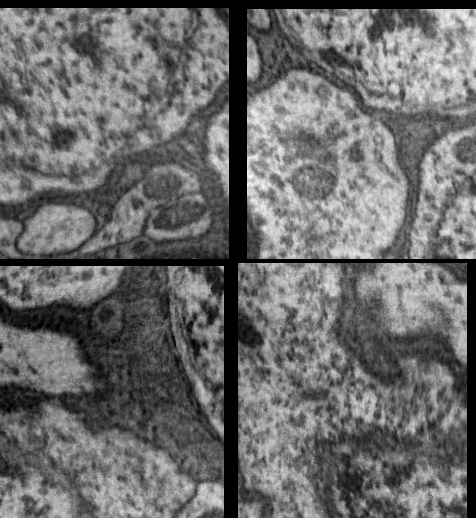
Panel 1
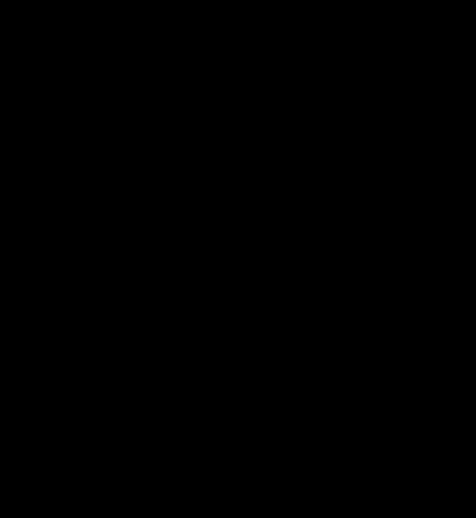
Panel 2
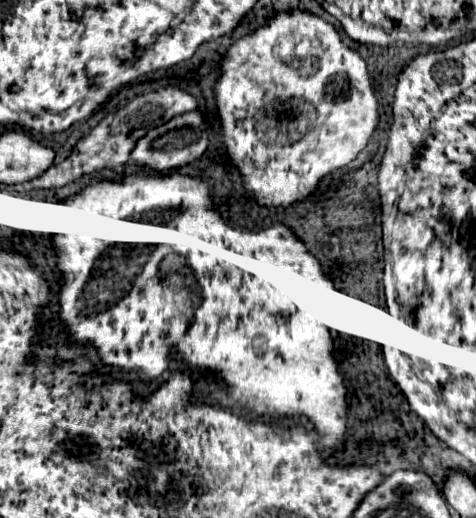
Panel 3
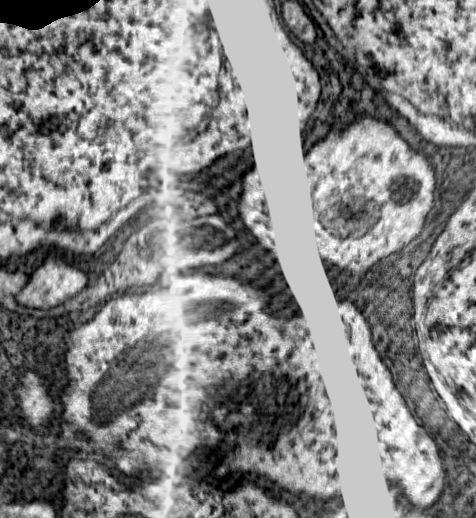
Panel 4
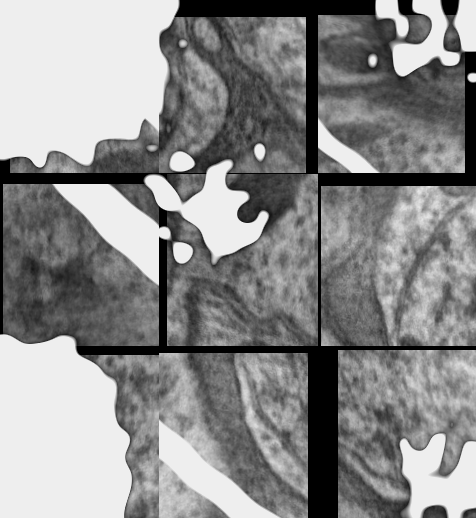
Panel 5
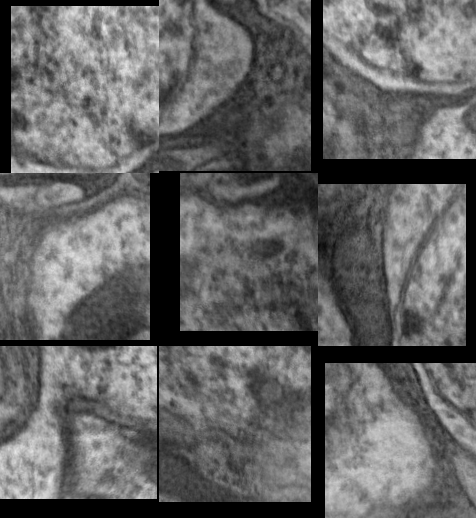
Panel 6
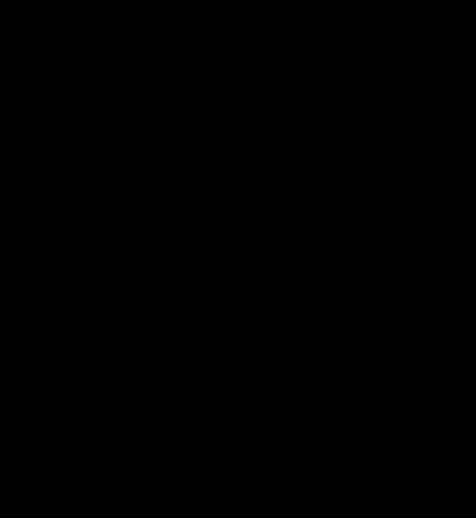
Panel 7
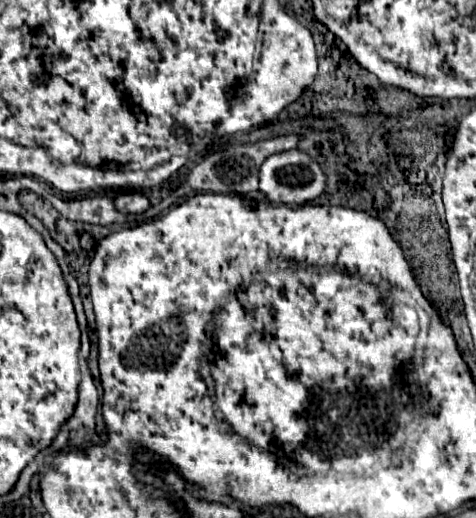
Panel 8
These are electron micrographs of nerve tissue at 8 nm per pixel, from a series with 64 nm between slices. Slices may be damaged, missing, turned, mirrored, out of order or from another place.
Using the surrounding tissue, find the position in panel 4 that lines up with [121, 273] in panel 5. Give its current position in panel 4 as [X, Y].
[304, 429]

